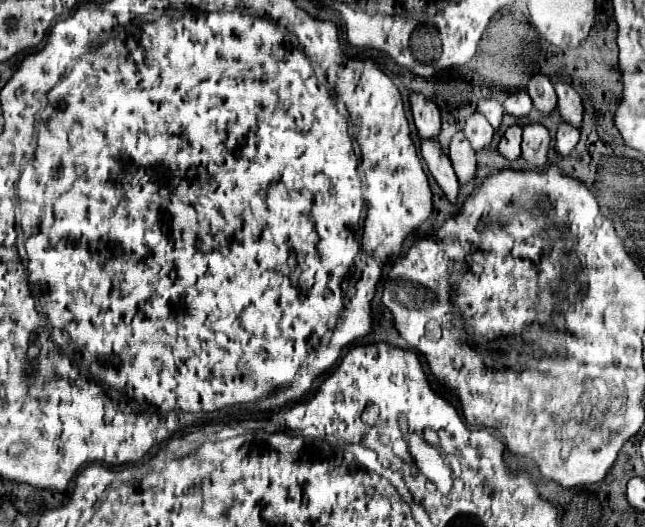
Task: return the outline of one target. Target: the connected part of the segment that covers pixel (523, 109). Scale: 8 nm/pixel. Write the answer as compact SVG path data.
M518 90L514 94L510 94L504 102L504 110L514 116L514 118L524 118L530 114L532 110L532 102L530 102L530 96L526 90Z

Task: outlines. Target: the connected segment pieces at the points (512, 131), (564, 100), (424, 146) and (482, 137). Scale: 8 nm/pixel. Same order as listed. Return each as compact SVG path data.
M510 126L498 142L498 152L510 162L518 160L520 158L520 142L522 142L522 128L520 126Z
M556 82L554 90L556 90L556 96L558 96L558 112L564 118L564 122L580 128L582 114L584 114L580 94L570 84L564 84L564 82Z
M428 138L428 140L420 140L420 152L422 158L426 160L426 166L430 170L430 174L434 176L434 180L438 182L438 186L444 190L446 198L450 202L456 200L458 196L458 178L454 174L452 162L448 158L448 154L440 148L436 138Z
M478 110L474 114L470 114L466 118L466 124L464 124L464 134L466 138L470 140L472 148L476 152L484 150L490 146L492 142L492 136L494 136L494 128L490 126L490 122L486 122L486 118L482 114L478 114Z

